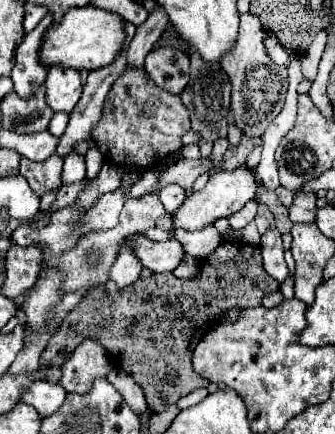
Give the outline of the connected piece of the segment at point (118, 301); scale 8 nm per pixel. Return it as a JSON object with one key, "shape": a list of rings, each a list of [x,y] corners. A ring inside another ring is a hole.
{"shape":[[[221,243],[207,259],[203,259],[201,275],[189,281],[177,279],[173,273],[153,273],[151,277],[139,277],[123,289],[113,281],[91,287],[53,333],[41,355],[39,367],[61,369],[83,339],[95,339],[145,391],[145,399],[155,413],[165,411],[167,405],[177,403],[177,399],[193,389],[207,387],[209,381],[195,375],[191,367],[193,349],[199,339],[203,339],[203,333],[211,331],[227,311],[235,307],[259,307],[267,293],[279,289],[279,283],[263,271],[259,253],[253,257],[243,253],[241,257],[239,251],[239,245],[235,243]],[[167,375],[177,377],[169,381]]]}

